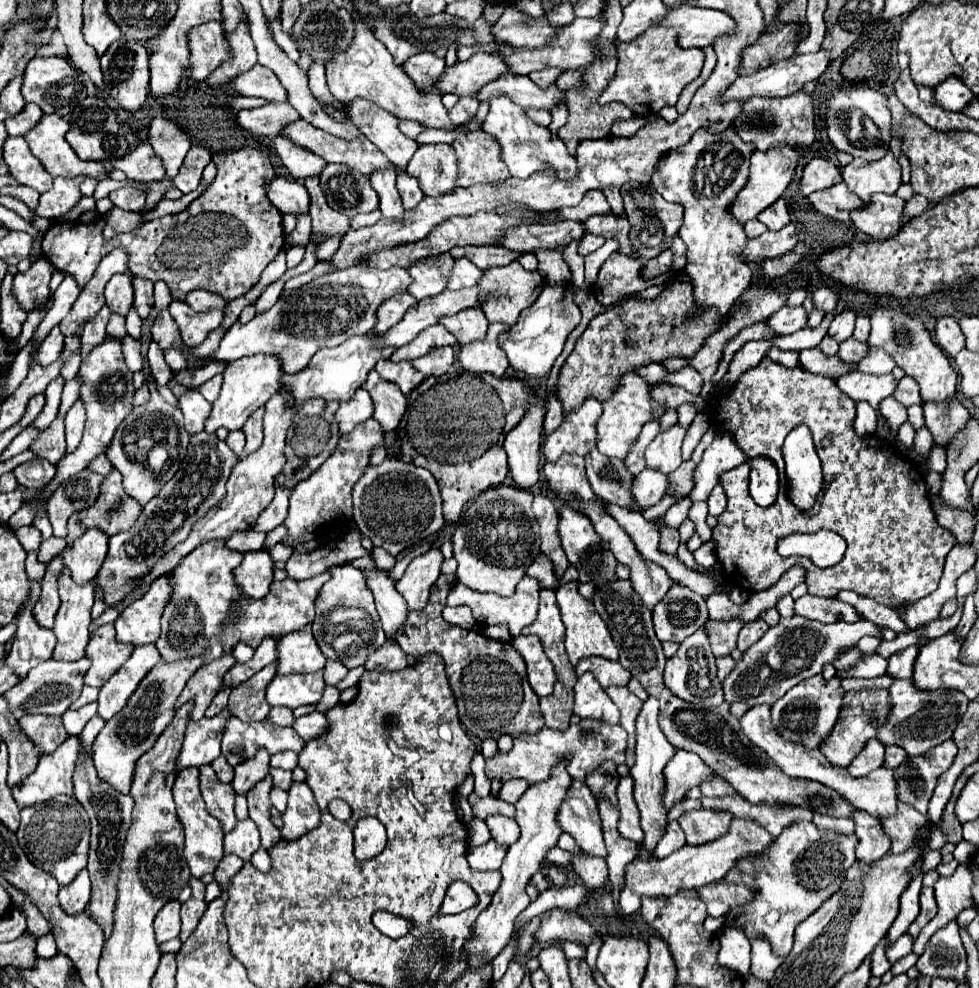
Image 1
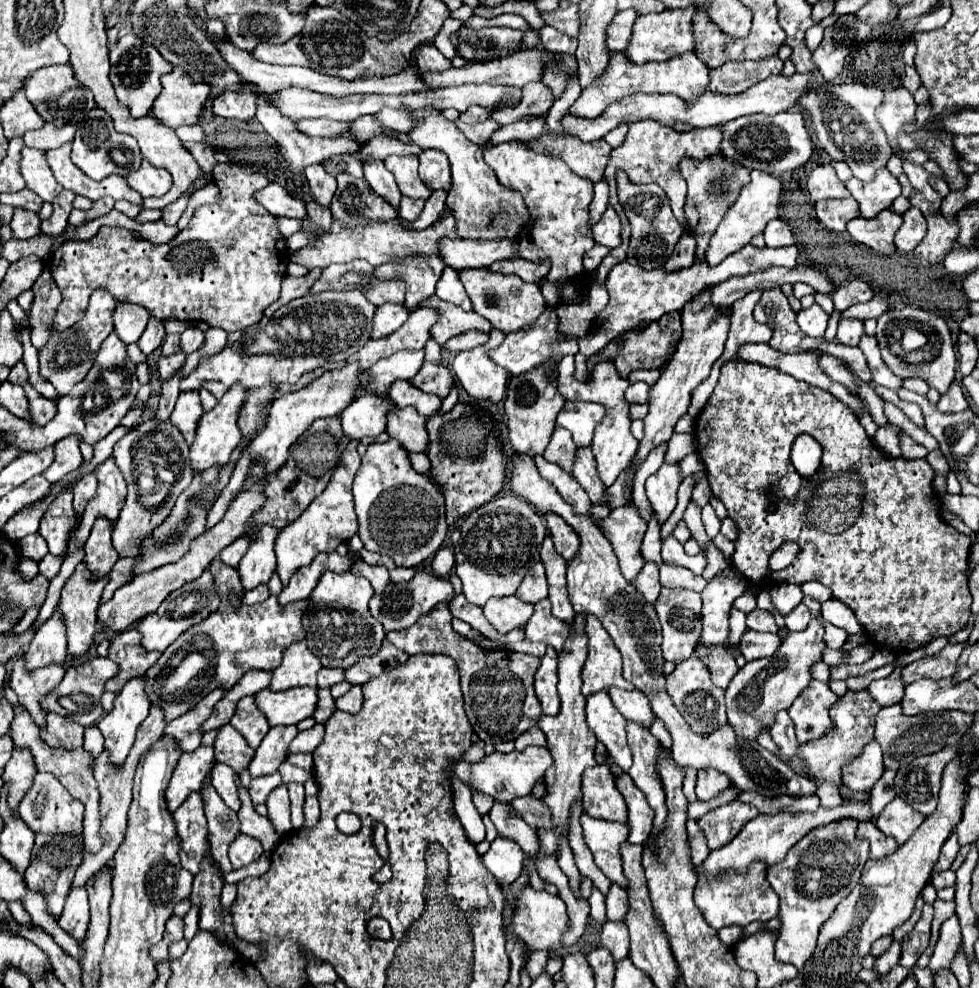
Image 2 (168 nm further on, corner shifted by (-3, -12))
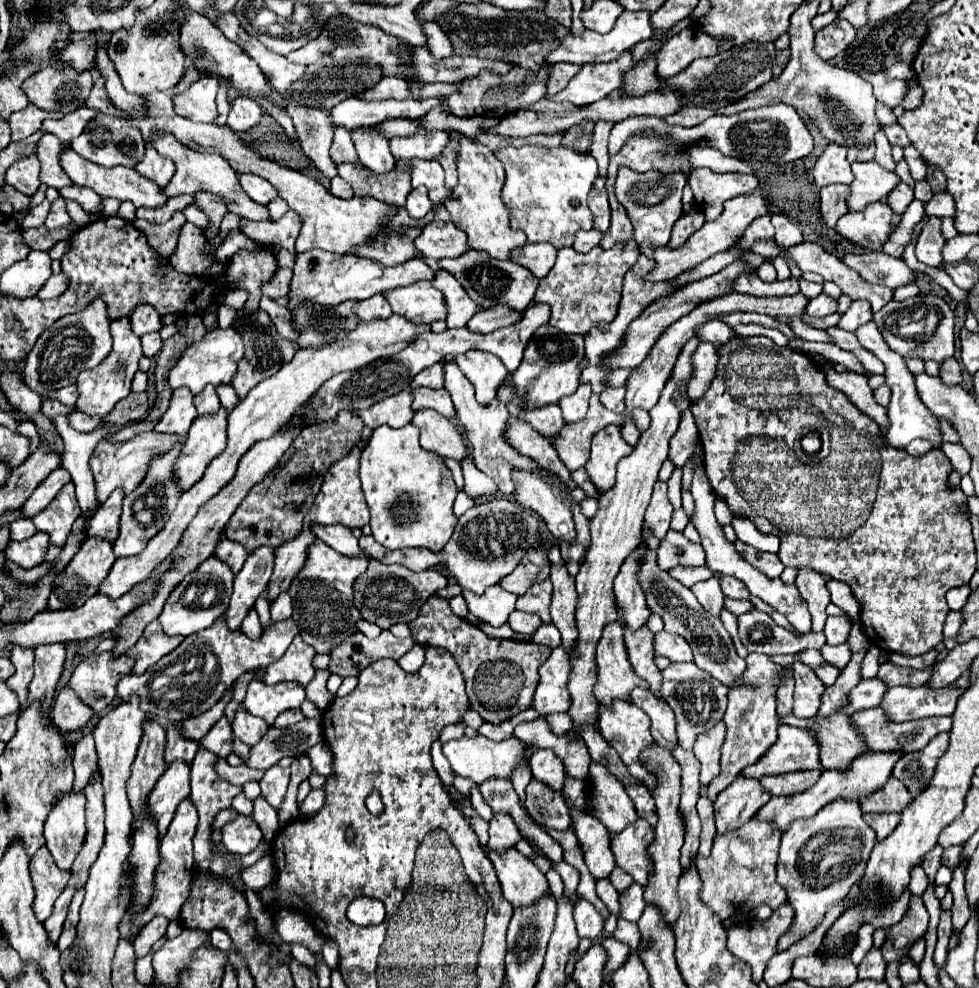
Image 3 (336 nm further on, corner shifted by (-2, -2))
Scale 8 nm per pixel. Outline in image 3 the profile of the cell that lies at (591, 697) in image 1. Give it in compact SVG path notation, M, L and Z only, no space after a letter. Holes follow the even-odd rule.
M615 699L615 701L611 701L611 705L599 705L597 727L599 727L599 733L603 735L603 739L619 753L619 757L627 765L629 773L635 779L643 781L651 789L651 777L647 777L647 773L643 773L643 767L639 765L639 749L643 749L643 743L651 745L651 741L653 741L651 733L649 733L649 717L639 707L635 707L633 703Z

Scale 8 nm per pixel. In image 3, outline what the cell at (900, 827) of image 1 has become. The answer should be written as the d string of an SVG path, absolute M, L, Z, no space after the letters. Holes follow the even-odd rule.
M889 777L887 785L883 785L883 789L875 793L875 797L869 797L867 801L861 801L859 805L863 813L903 813L903 809L911 801L913 797L907 791L907 787L899 779Z

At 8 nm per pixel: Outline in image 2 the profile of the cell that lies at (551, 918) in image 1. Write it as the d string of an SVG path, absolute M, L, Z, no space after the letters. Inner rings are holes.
M526 885L520 891L520 895L516 895L516 915L512 919L512 929L534 951L548 949L548 947L552 947L554 951L558 951L560 949L562 933L568 929L566 905L560 899L560 895L550 895L544 889L542 891L536 891L530 885Z

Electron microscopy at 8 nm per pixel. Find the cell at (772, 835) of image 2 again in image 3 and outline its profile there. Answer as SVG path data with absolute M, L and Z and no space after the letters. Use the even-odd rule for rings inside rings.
M867 753L867 757L859 757L859 761L855 761L855 765L851 765L851 773L835 773L833 769L825 769L821 773L819 783L815 783L815 787L803 791L803 793L795 793L789 797L771 797L769 803L765 803L755 819L759 821L767 821L777 825L777 829L781 833L787 831L787 827L797 821L797 819L807 819L813 817L815 813L819 813L819 809L823 809L825 805L829 805L835 799L853 799L853 801L861 801L871 797L875 791L879 791L887 779L891 777L891 769L897 763L897 759L901 757L901 753Z

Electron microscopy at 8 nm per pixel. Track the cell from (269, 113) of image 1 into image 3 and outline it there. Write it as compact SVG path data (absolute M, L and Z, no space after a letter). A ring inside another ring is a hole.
M345 99L339 105L335 105L329 115L333 119L333 125L343 125L349 131L359 127L373 127L379 125L379 121L387 119L415 119L423 117L429 109L437 107L441 99L425 99L425 101L379 101L369 103L361 99Z

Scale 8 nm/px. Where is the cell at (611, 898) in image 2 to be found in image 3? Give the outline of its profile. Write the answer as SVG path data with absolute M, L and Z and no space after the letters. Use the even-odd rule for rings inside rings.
M631 885L625 891L619 893L619 917L627 921L637 921L639 913L643 913L643 887L641 885Z

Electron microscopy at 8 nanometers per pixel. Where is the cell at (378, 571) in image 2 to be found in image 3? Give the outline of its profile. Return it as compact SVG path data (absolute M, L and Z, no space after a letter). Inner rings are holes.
M315 525L315 535L317 539L321 539L323 543L327 543L329 547L333 547L335 551L339 551L341 555L345 557L363 557L367 561L371 561L371 555L365 553L361 547L359 547L359 541L353 537L353 533L343 527L343 525Z

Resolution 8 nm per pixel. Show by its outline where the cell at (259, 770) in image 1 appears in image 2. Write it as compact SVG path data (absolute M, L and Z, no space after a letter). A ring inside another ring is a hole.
M296 725L270 727L270 731L262 739L260 747L256 749L256 755L254 755L252 763L248 765L250 775L252 777L260 777L260 775L276 773L280 763L286 759L288 745L296 737L296 733L298 733Z

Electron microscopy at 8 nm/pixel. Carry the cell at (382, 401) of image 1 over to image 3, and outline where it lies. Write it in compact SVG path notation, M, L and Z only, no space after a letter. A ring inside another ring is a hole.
M419 409L415 411L411 423L421 431L421 447L425 451L433 451L437 455L451 457L457 461L461 461L467 455L459 431L447 417L439 415L437 411Z

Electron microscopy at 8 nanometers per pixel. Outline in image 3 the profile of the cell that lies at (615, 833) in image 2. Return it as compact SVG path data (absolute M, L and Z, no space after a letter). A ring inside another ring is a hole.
M637 819L621 833L613 833L609 843L615 857L615 865L629 873L639 885L645 885L647 875L651 873L651 869L647 869L647 853L643 853L647 841L651 841L651 829L653 827L647 821Z

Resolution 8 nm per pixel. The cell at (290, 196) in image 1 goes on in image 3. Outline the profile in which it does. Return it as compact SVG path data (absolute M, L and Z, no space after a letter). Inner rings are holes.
M241 175L239 181L241 181L243 191L245 191L255 203L259 203L259 205L267 205L271 199L275 199L275 197L279 195L277 189L275 189L269 181L265 181L265 179L257 177L257 175Z

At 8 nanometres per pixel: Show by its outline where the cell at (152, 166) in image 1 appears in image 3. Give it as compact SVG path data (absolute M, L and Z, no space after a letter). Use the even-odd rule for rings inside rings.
M147 145L147 151L145 151L145 157L141 163L135 165L135 171L147 179L151 179L153 183L157 183L161 189L169 183L169 179L173 177L173 171L175 171L175 165L171 159L167 157L159 157L155 153L155 149L151 145Z

